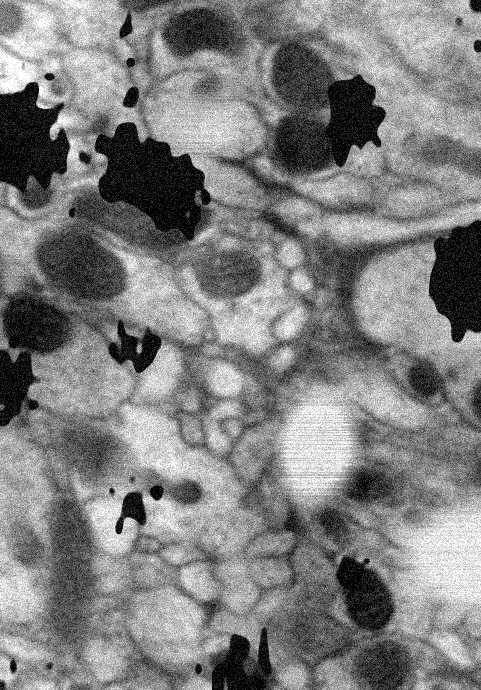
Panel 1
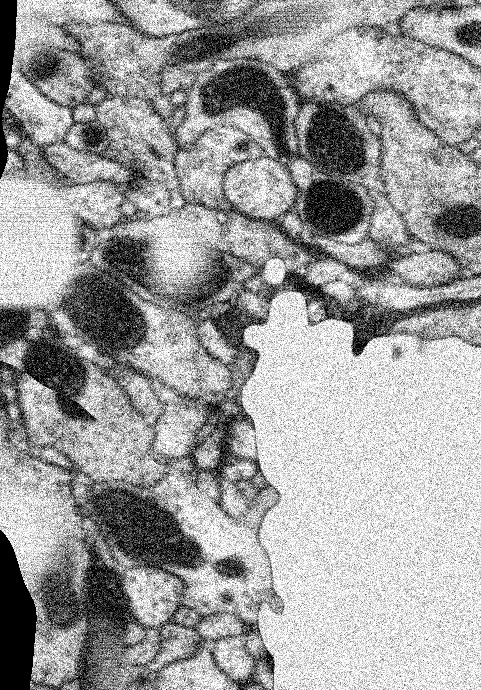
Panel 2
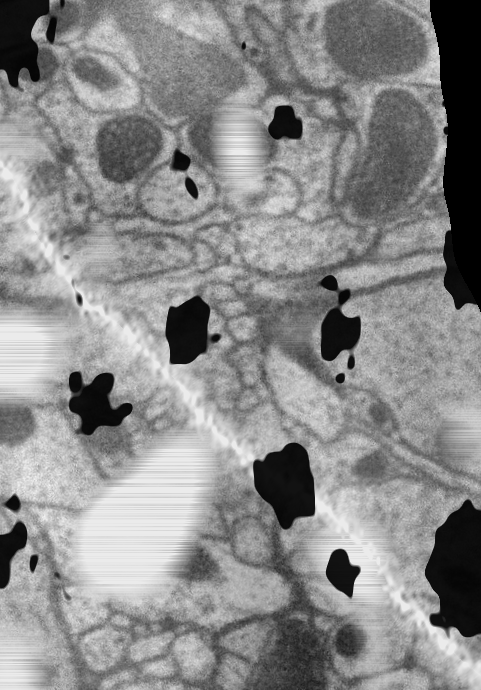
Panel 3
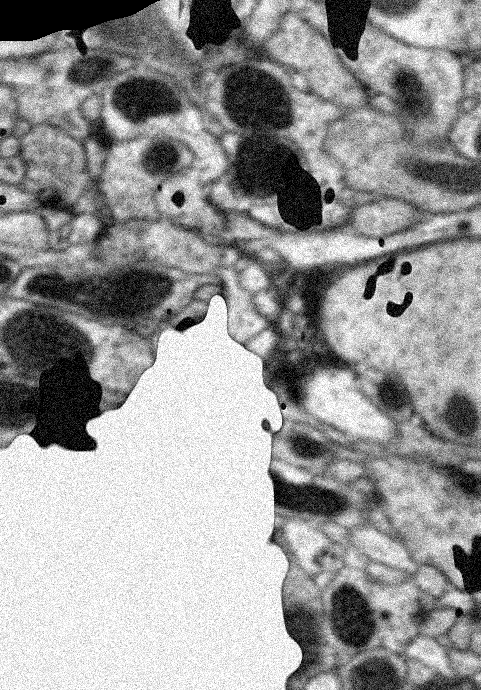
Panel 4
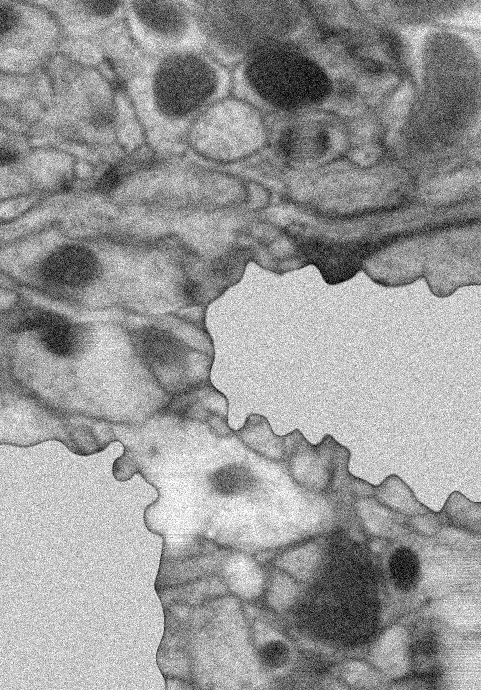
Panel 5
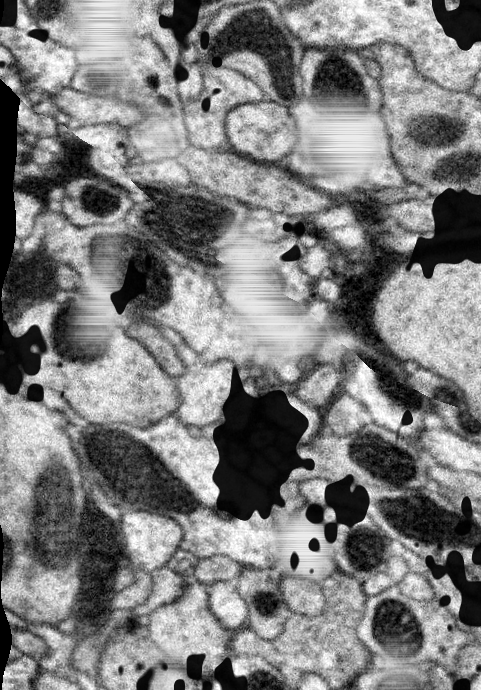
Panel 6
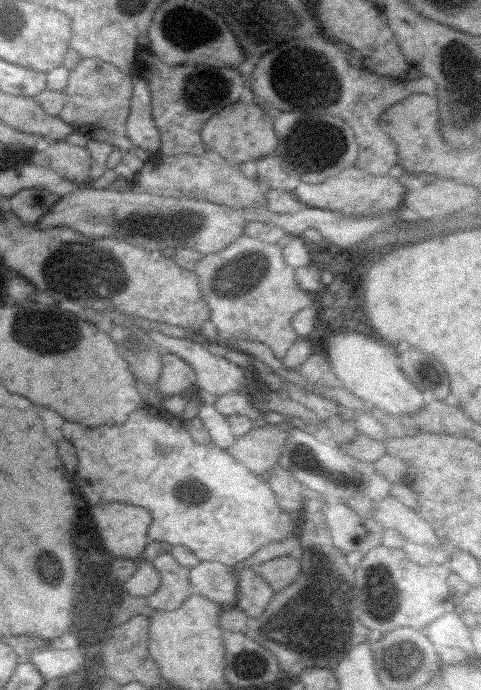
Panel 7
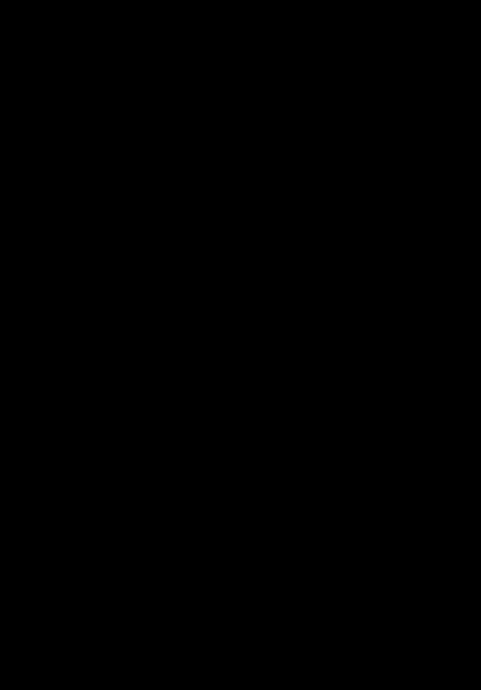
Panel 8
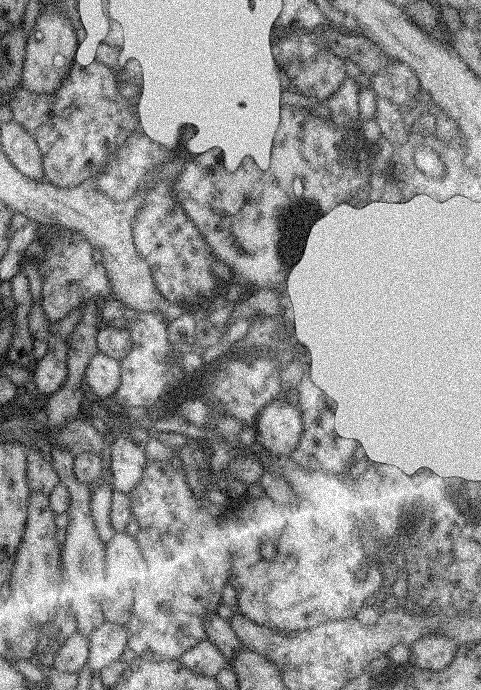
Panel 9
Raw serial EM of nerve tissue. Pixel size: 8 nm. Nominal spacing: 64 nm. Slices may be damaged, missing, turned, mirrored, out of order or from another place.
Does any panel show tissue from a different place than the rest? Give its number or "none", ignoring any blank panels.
9

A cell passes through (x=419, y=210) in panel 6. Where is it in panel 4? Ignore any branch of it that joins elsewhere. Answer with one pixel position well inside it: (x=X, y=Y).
(x=389, y=217)

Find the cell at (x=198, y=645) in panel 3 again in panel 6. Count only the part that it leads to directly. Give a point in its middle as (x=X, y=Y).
(x=229, y=608)

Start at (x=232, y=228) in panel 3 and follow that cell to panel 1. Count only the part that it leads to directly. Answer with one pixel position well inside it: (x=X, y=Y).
(x=342, y=192)

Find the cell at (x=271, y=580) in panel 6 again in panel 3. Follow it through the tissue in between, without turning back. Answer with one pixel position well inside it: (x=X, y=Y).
(x=232, y=676)

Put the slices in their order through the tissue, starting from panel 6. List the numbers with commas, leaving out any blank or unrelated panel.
6, 2, 1, 4, 7, 5, 3

